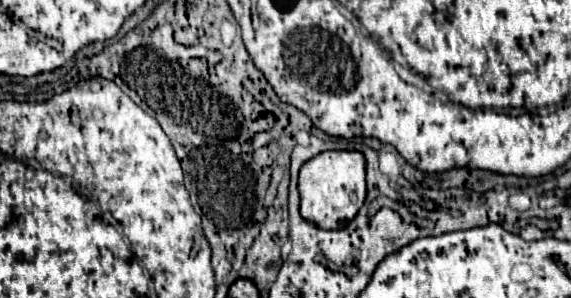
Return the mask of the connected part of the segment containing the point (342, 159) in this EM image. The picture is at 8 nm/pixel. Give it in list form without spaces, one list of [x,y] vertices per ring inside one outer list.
[[[358,150],[322,152],[300,170],[300,214],[324,230],[338,230],[352,222],[366,198],[366,158]]]

